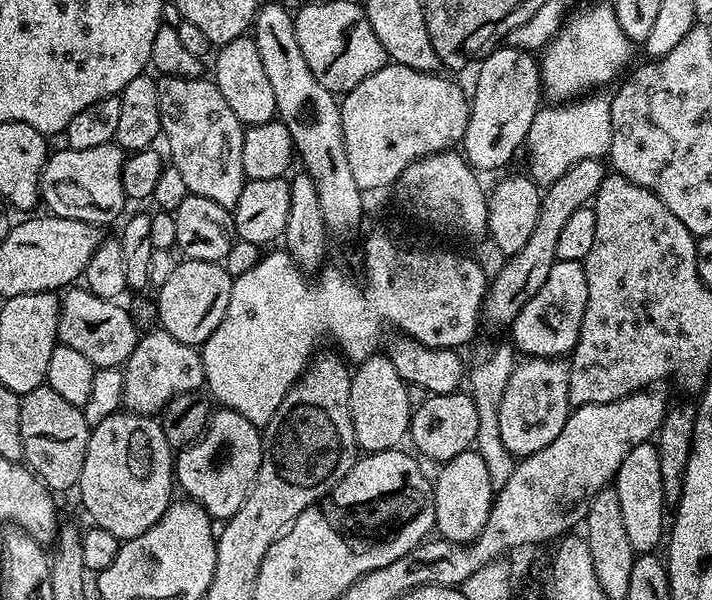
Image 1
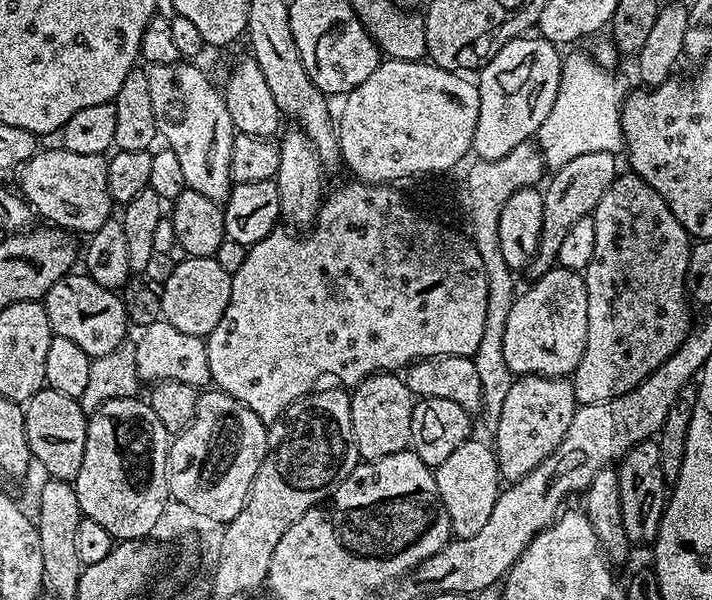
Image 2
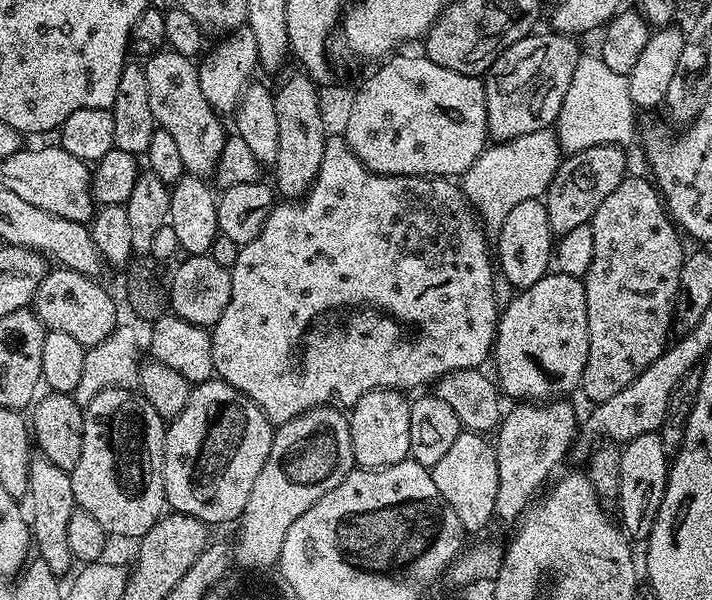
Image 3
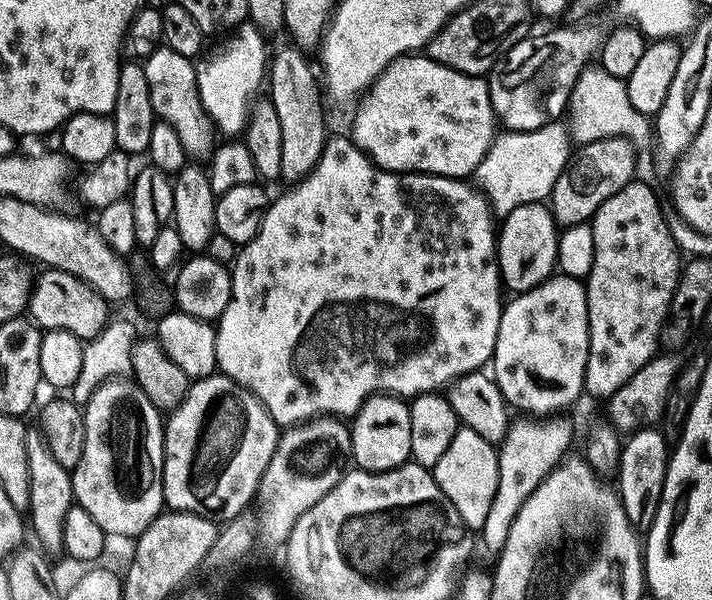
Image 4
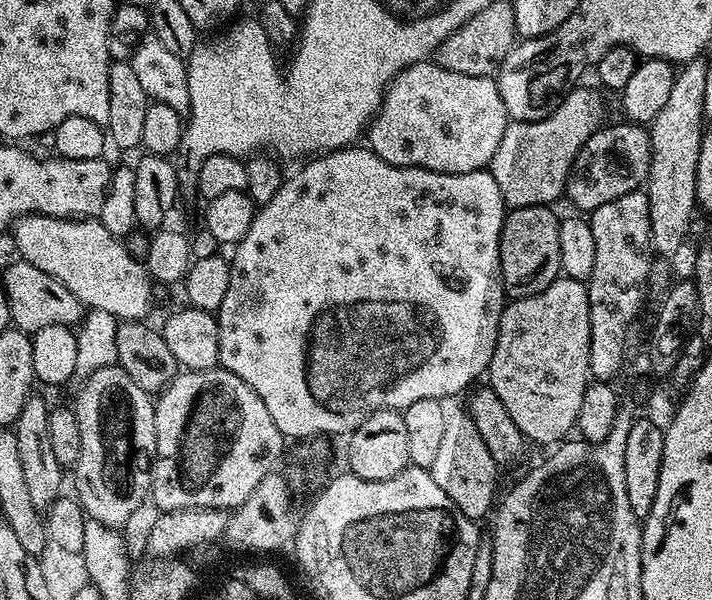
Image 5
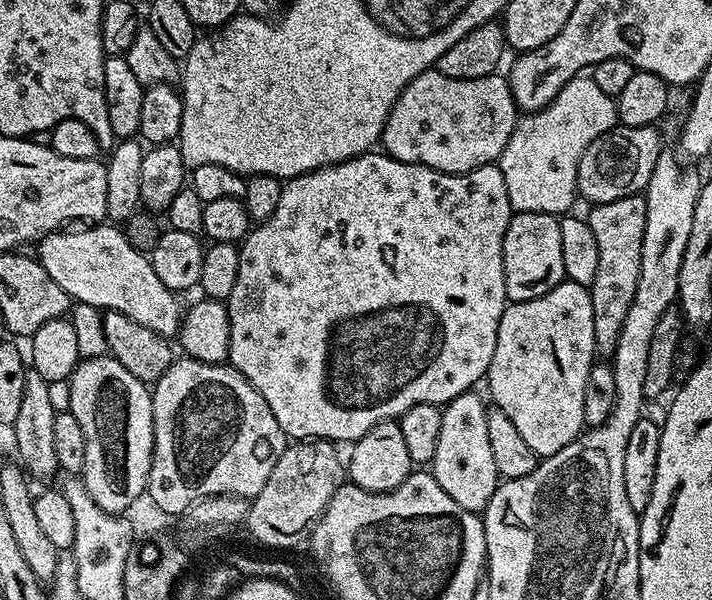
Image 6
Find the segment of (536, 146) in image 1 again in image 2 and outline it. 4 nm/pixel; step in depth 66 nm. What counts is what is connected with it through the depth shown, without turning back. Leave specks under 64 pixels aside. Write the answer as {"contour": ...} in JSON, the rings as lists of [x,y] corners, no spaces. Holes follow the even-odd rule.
{"contour":[[[567,53],[561,64],[563,72],[560,75],[558,96],[536,135],[536,144],[541,150],[545,165],[552,170],[561,168],[573,158],[578,158],[579,154],[590,154],[599,150],[619,153],[623,149],[621,106],[628,93],[628,86],[616,76],[617,73],[601,67],[589,53]]]}

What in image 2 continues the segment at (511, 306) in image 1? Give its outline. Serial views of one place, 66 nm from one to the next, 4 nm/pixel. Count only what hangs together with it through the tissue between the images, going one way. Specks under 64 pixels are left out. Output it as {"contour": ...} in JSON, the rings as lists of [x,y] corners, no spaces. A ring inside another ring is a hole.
{"contour":[[[595,151],[590,154],[579,154],[561,168],[555,169],[547,181],[548,188],[543,189],[544,201],[542,202],[542,234],[540,235],[540,250],[536,253],[532,263],[528,265],[526,272],[529,277],[541,276],[543,272],[549,272],[556,264],[558,249],[562,246],[566,233],[570,226],[578,222],[580,216],[591,216],[596,211],[598,202],[602,202],[602,194],[610,190],[610,186],[616,180],[615,152]]]}

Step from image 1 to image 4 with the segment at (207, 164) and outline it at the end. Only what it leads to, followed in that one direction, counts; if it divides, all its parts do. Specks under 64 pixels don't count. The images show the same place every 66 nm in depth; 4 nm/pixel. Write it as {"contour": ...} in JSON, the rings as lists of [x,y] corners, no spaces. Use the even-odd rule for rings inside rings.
{"contour":[[[161,46],[143,61],[143,65],[146,70],[146,82],[150,86],[150,102],[154,106],[157,117],[174,126],[174,130],[178,130],[178,138],[182,138],[182,146],[189,157],[207,157],[218,143],[218,134],[198,94],[196,64],[189,57]]]}

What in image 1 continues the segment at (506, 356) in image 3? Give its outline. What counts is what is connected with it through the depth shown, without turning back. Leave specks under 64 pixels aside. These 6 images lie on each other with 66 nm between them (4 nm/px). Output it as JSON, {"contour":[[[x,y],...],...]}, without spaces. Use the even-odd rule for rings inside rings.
{"contour":[[[557,260],[550,274],[546,274],[546,282],[542,282],[542,286],[530,297],[526,306],[522,306],[518,318],[512,321],[511,343],[517,349],[520,347],[525,357],[567,357],[576,347],[580,337],[582,318],[586,314],[587,297],[588,283],[583,263],[578,260]]]}

